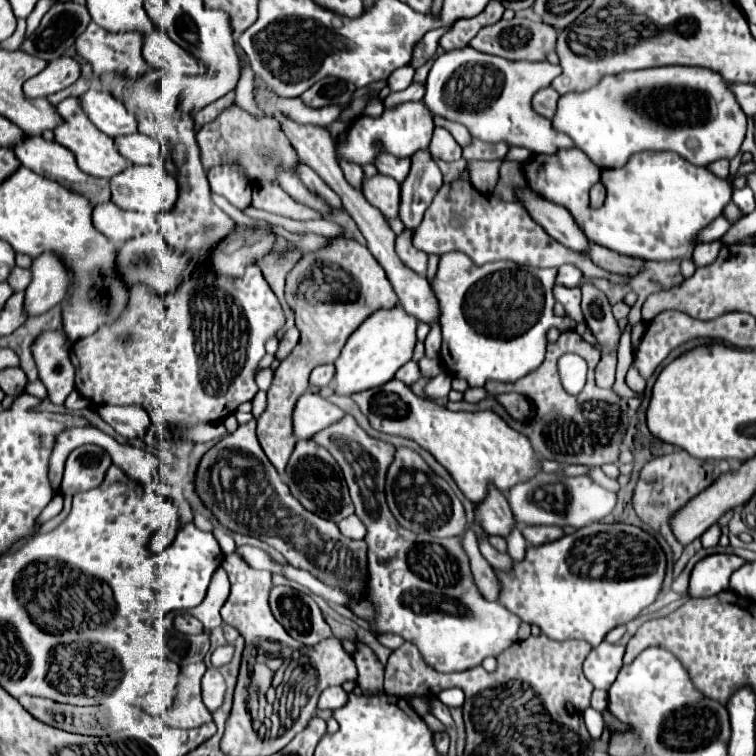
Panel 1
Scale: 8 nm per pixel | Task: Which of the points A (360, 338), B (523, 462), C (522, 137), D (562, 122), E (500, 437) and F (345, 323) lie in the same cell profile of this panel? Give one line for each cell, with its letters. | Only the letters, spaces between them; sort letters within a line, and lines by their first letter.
A
B E
C
D
F

